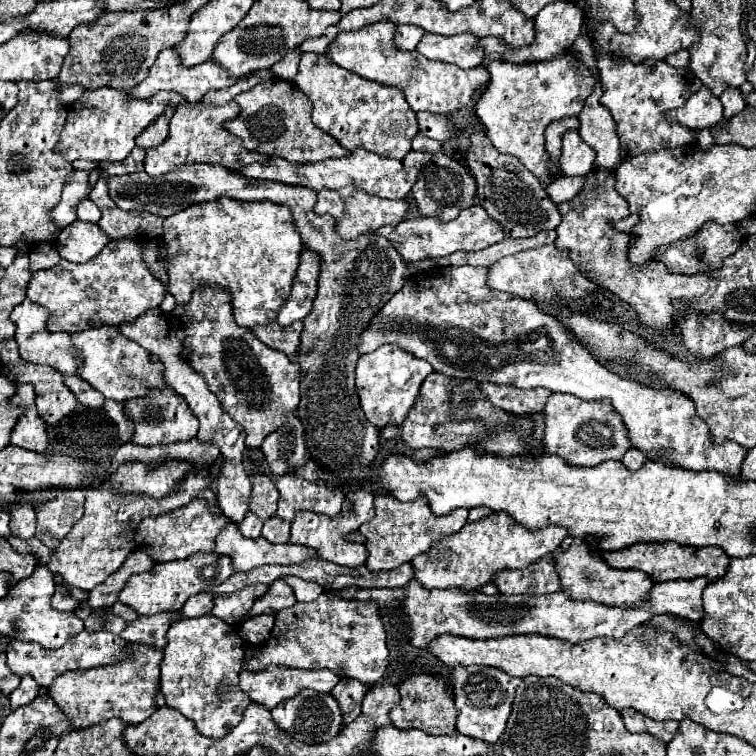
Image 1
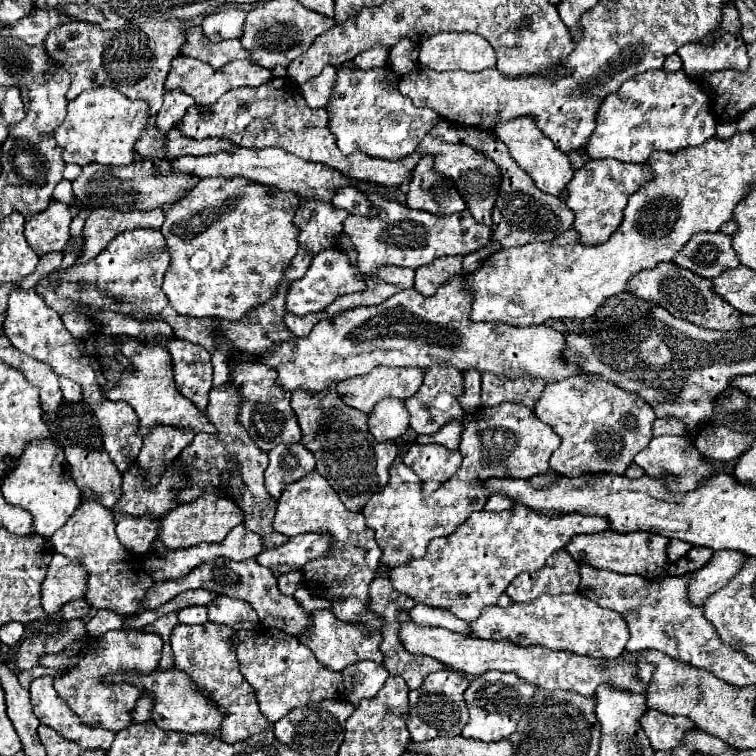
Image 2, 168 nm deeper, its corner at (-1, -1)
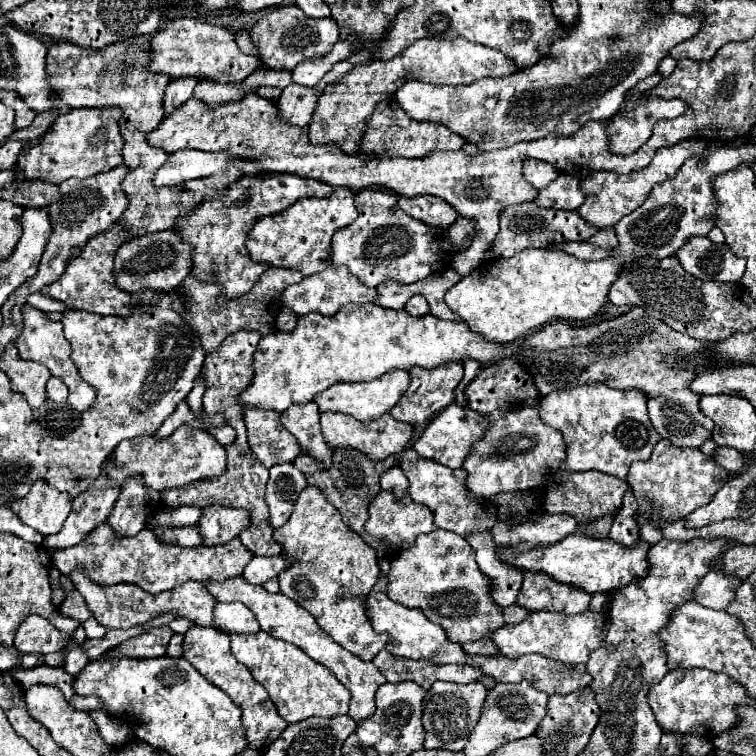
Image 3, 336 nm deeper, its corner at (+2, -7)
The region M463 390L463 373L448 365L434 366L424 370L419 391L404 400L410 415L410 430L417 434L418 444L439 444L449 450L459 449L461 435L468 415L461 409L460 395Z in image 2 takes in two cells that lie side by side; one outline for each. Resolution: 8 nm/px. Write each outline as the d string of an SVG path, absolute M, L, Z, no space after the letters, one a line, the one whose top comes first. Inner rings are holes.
M448 365L434 366L424 370L424 378L419 391L404 400L410 415L410 430L417 435L431 435L438 432L448 420L462 419L460 395L463 390L463 373Z
M468 415L462 416L462 419L448 420L438 432L431 435L417 435L416 443L418 444L439 444L449 450L459 449L461 435L466 427Z

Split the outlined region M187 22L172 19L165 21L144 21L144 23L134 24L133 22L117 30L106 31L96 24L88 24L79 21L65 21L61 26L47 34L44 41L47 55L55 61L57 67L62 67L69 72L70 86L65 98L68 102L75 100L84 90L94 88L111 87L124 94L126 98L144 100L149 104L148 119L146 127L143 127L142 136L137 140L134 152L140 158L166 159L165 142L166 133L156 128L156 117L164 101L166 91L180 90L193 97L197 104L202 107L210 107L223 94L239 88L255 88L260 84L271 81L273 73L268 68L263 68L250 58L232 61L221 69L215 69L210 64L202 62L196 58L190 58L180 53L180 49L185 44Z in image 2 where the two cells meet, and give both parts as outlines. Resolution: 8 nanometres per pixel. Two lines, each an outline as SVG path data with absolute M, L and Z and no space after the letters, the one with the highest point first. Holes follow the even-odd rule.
M172 19L165 21L133 22L117 30L106 31L96 24L79 21L65 21L47 34L44 41L47 55L57 67L69 72L70 86L65 98L75 100L84 90L111 87L126 98L144 100L149 104L146 127L137 140L134 152L140 158L166 159L166 133L156 128L156 117L166 93L165 81L171 71L172 61L185 44L187 22Z
M179 53L172 61L171 71L168 72L165 81L166 91L180 90L193 97L197 104L202 107L210 107L216 100L219 100L223 94L239 88L255 88L260 84L271 81L273 73L268 68L263 68L250 58L232 61L221 69L215 69L210 64L202 62L196 58L190 58Z

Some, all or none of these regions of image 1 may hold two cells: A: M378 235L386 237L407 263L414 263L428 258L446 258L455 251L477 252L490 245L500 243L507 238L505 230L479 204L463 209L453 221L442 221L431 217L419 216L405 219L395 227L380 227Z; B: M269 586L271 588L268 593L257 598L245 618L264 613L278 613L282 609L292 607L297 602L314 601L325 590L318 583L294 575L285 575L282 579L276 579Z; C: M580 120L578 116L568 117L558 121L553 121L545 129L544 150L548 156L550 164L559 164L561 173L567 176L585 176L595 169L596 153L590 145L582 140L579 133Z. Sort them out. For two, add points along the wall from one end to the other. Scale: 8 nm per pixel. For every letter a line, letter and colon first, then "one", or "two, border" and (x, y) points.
A: one
B: two, border (281, 579), (293, 590), (297, 601)
C: two, border (578, 129), (570, 128), (561, 135), (559, 163)

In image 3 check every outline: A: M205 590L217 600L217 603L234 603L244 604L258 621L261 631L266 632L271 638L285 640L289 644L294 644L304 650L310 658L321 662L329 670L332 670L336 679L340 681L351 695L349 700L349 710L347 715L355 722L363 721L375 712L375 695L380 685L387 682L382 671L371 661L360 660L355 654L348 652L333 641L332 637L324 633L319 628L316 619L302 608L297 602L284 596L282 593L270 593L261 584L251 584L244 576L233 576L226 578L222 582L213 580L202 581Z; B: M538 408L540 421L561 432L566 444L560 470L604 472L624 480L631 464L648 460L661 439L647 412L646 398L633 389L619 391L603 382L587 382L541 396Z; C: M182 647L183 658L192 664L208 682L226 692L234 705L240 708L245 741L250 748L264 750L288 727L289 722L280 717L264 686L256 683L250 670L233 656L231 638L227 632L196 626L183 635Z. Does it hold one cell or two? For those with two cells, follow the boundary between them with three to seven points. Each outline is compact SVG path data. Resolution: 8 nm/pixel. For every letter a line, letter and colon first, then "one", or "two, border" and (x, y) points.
A: one
B: one
C: one

